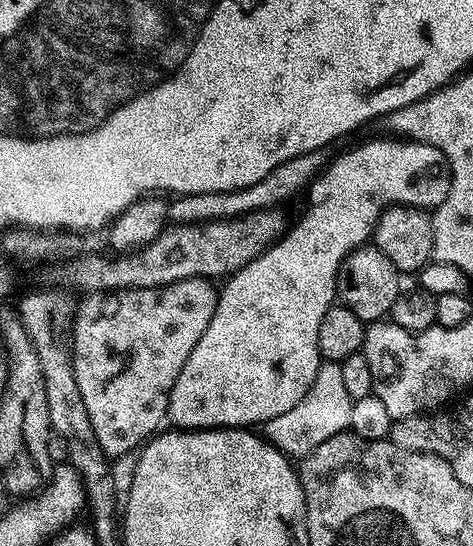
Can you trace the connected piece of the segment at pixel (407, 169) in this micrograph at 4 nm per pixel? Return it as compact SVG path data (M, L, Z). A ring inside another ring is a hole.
M392 138L396 140L368 140L341 156L336 156L327 161L326 167L319 173L314 186L307 189L306 194L313 200L313 204L300 216L300 221L292 229L285 231L283 235L272 241L265 252L258 258L254 258L246 266L223 281L224 289L219 289L216 298L216 313L210 318L210 326L206 326L202 338L198 338L198 346L190 350L190 358L186 358L186 366L182 366L182 374L178 374L178 382L174 382L174 390L170 390L170 402L168 403L169 421L173 420L175 427L180 430L199 430L202 428L246 428L263 426L270 418L278 418L278 414L286 414L286 410L298 406L302 398L314 386L314 378L318 374L322 357L318 350L318 326L322 326L322 318L326 310L334 307L336 295L336 279L340 264L354 249L367 245L373 239L374 229L380 213L394 204L405 204L407 208L422 208L425 210L436 209L444 199L448 197L448 181L450 169L448 161L432 144L421 144L411 138Z

